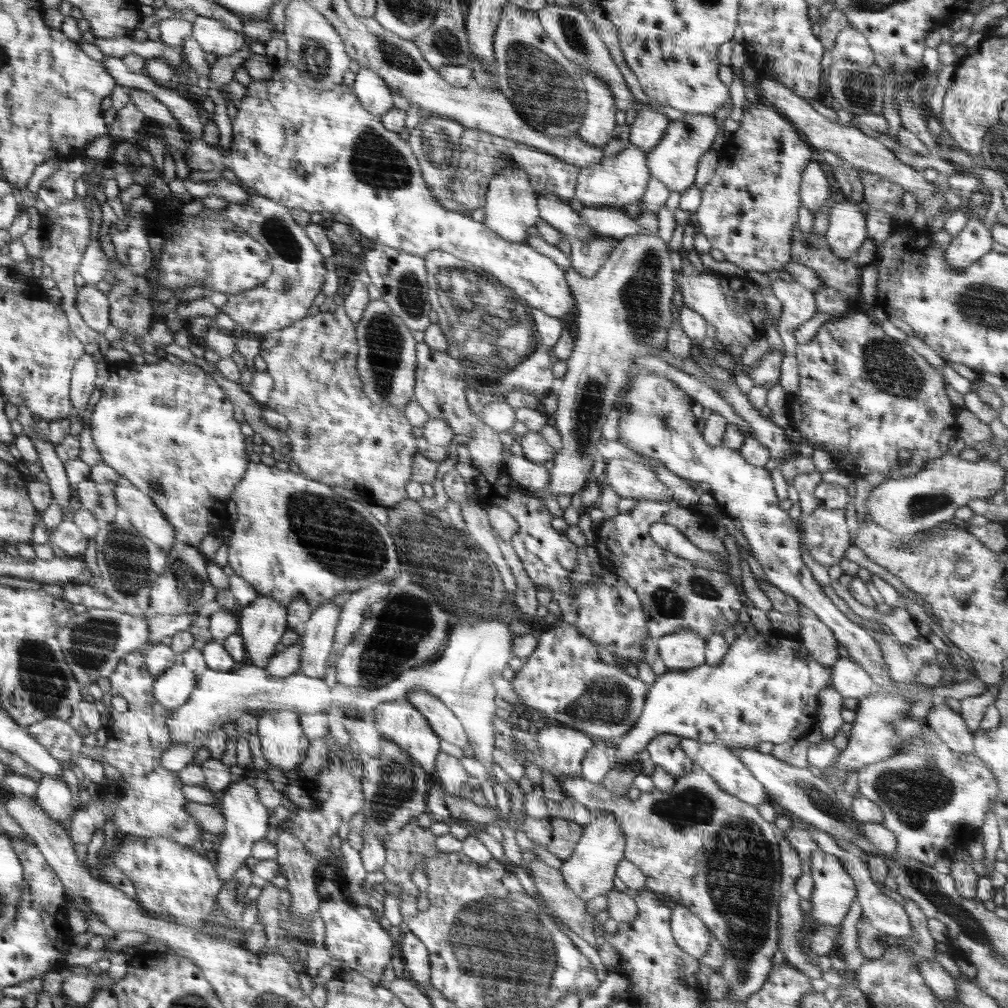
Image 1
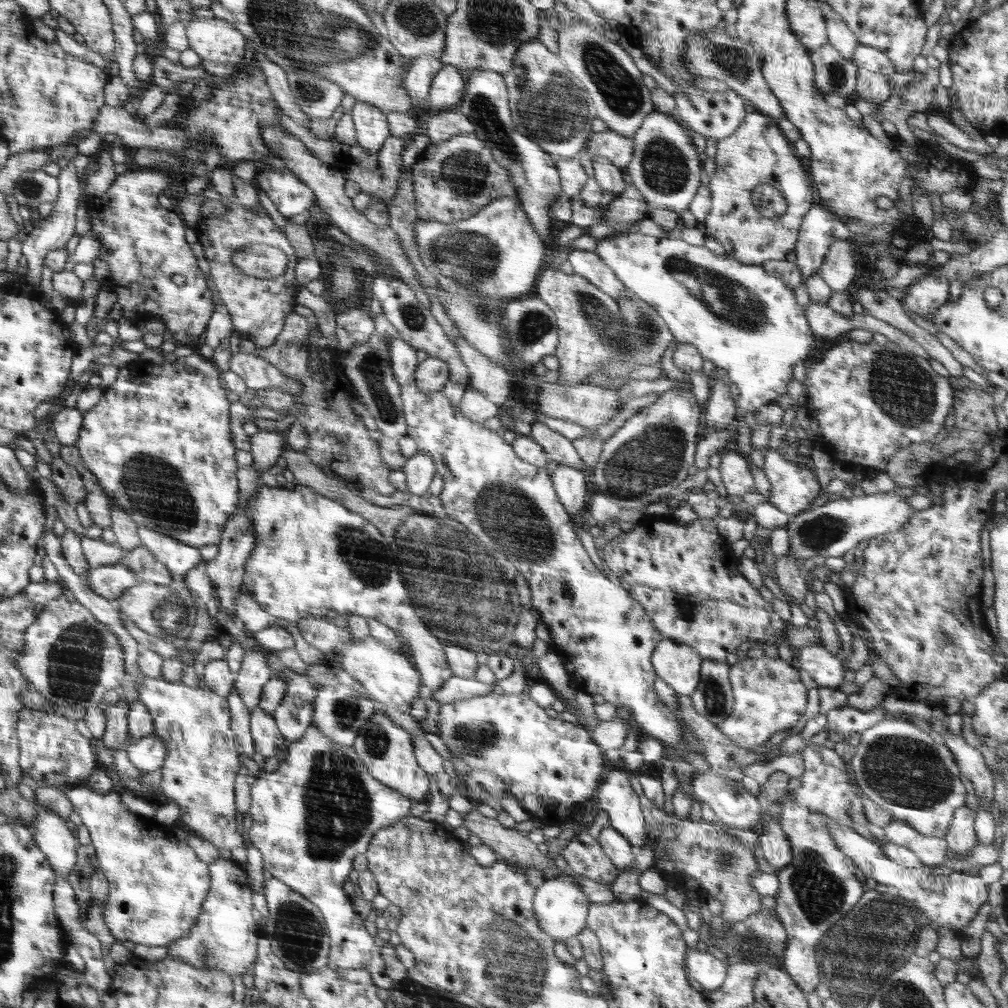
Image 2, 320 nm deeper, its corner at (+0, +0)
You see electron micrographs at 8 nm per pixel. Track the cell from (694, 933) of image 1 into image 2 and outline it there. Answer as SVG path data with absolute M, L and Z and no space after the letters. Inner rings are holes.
M704 946L688 949L686 959L690 976L700 983L704 991L717 990L724 984L728 966L716 959Z

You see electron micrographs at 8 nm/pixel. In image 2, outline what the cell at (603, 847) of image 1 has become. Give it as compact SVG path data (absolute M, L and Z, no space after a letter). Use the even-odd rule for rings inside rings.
M560 874L546 879L545 883L537 887L533 902L533 911L539 927L554 941L566 942L586 927L586 917L591 903L588 897L580 893L579 884L573 876Z

